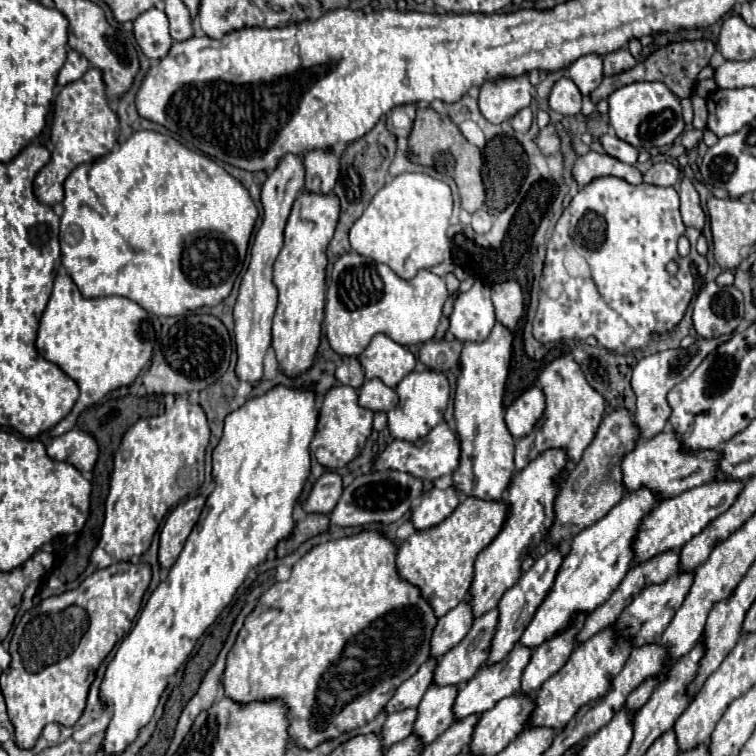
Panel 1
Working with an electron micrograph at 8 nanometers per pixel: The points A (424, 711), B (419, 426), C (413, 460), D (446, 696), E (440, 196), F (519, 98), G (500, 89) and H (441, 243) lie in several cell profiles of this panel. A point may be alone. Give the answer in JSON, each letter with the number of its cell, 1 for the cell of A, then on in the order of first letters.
{"A":1,"B":2,"C":3,"D":1,"E":4,"F":5,"G":5,"H":4}

